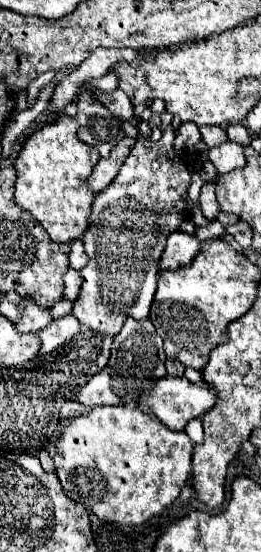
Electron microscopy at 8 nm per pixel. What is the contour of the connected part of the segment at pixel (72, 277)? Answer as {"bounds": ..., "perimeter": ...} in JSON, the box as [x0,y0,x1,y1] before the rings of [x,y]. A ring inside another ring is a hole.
{"bounds":[63,268,83,300],"perimeter":[[[69,268],[69,270],[67,270],[67,274],[65,274],[65,294],[63,294],[63,296],[65,296],[67,300],[75,300],[75,298],[79,296],[81,282],[83,282],[81,272],[79,272],[79,270]]]}

